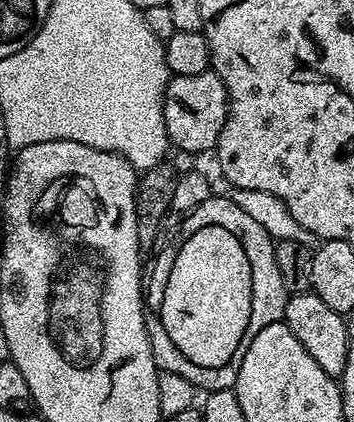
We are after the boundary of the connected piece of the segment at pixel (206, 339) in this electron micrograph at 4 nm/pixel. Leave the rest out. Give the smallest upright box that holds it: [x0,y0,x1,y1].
[160,226,252,368]

